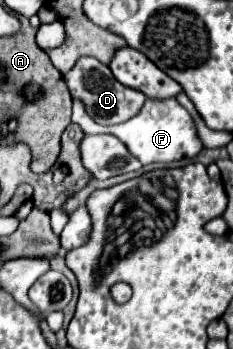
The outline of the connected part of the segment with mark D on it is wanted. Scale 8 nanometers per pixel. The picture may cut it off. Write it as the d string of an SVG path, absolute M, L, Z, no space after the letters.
M80 57L80 61L64 75L64 81L72 93L74 99L80 99L86 107L86 113L100 125L116 125L124 123L130 117L134 117L140 111L140 105L144 105L146 95L122 85L110 71L108 65L96 61L94 57Z

